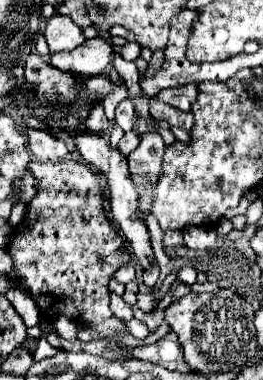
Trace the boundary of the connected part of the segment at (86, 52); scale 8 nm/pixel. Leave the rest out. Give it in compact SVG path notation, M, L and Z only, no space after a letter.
M95 37L95 39L87 39L83 45L75 47L69 53L67 51L53 53L49 63L61 71L71 71L89 77L89 75L105 73L111 59L113 59L111 43L103 37Z

